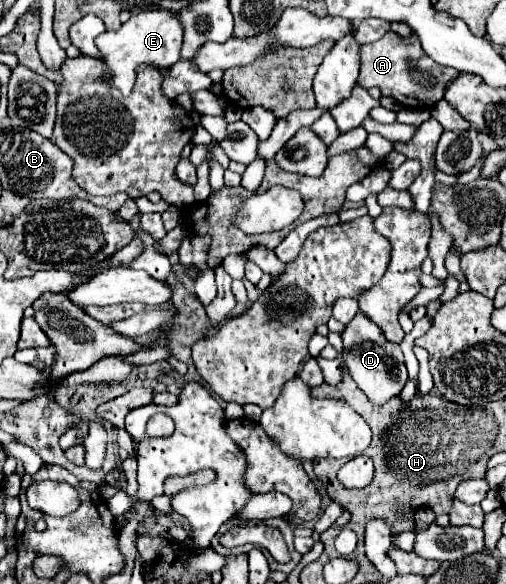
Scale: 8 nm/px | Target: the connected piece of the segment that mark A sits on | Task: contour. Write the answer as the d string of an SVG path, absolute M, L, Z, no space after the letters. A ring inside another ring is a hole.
M388 31L376 43L368 43L368 45L360 47L360 77L358 77L358 85L364 87L364 89L378 87L382 91L382 95L396 99L402 107L408 107L408 109L432 107L434 103L438 103L442 99L442 95L444 95L446 85L454 77L456 77L456 71L438 65L422 51L420 41L418 41L416 35L410 35L410 37L402 39L394 31ZM412 69L432 75L434 77L434 85L420 85L412 77Z

